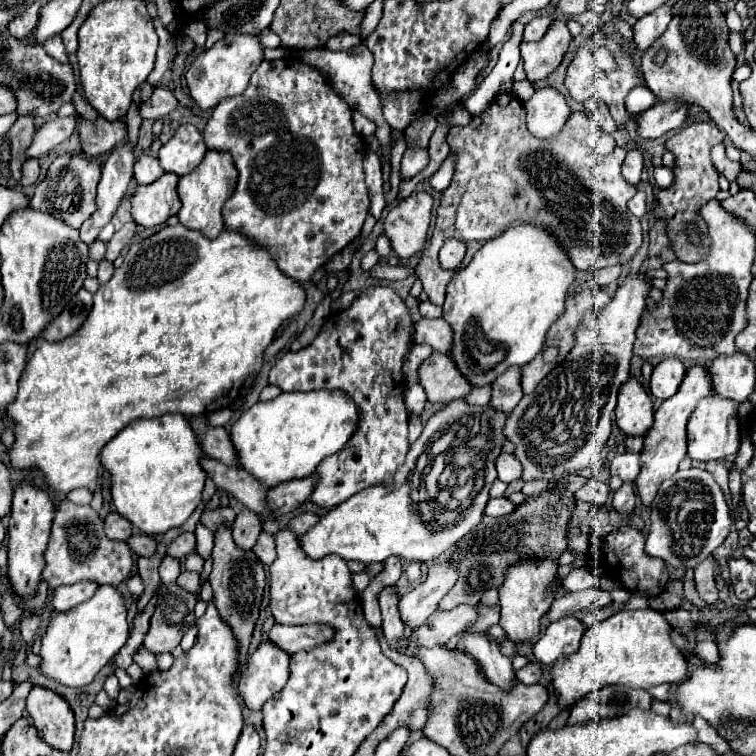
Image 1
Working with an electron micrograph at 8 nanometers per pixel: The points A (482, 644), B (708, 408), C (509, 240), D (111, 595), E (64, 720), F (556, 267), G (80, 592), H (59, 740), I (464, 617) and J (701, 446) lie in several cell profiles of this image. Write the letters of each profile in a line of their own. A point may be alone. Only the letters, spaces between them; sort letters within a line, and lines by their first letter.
A
B J
C F
D
E H
G
I

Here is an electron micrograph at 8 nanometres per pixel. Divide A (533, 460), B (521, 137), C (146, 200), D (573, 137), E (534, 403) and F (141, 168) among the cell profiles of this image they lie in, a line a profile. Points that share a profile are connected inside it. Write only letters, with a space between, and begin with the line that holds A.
A E
B D
C
F

